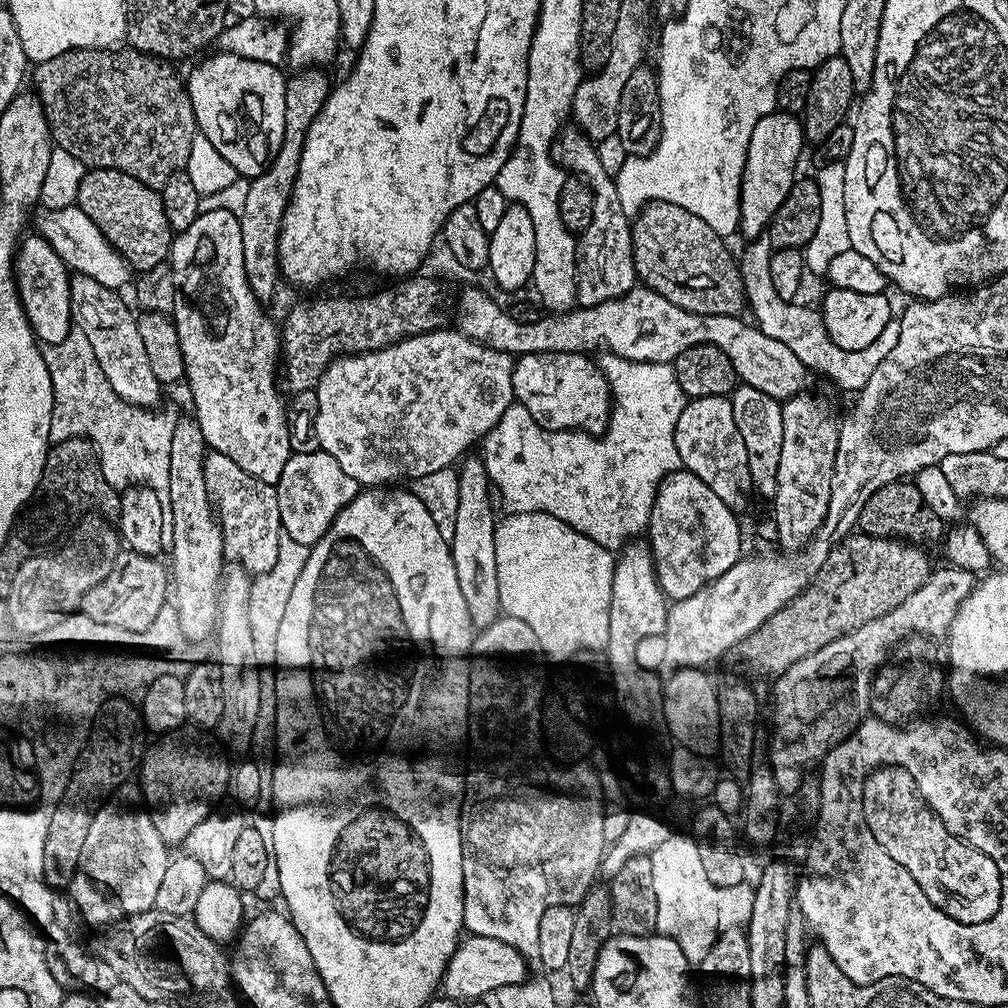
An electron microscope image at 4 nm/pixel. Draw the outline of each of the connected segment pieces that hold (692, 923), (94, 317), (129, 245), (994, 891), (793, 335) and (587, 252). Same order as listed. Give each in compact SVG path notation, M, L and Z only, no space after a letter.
M670 834L650 853L654 870L654 898L658 902L656 932L674 938L682 946L682 954L690 962L706 958L710 946L714 946L722 926L744 926L754 906L754 888L745 882L738 886L719 888L706 878L702 862L698 858L696 841L691 835Z
M73 275L70 282L72 319L78 331L90 338L94 358L98 358L98 366L102 366L102 374L106 374L106 382L110 382L114 394L136 408L152 410L159 405L156 403L160 400L162 385L154 378L154 370L150 370L133 309L130 304L128 309L120 295L117 289L102 286L102 282L94 282L94 278Z
M91 169L84 173L76 204L92 219L94 226L98 226L98 230L106 234L106 238L116 247L118 254L122 254L137 273L149 272L154 266L163 264L169 259L174 233L171 226L167 224L163 198L157 189L138 182L138 178L122 170Z
M893 764L875 768L864 777L864 788L860 792L862 824L867 835L888 855L889 861L903 870L930 898L935 908L940 908L960 924L981 924L991 918L1000 905L1000 875L994 858L982 854L974 846L960 840L940 821L935 810L916 791L916 783L905 768Z
M752 238L747 241L744 253L739 253L738 263L740 266L740 277L744 283L744 294L747 307L752 308L751 319L756 327L762 330L762 334L770 334L770 338L778 338L778 342L790 346L794 354L804 364L810 366L813 373L821 372L829 376L836 384L856 384L863 386L874 374L878 362L890 354L899 337L901 322L893 318L886 324L882 334L870 342L870 346L864 346L862 350L842 350L836 347L836 343L828 337L826 326L822 323L822 317L815 307L807 308L801 302L793 302L778 298L778 290L774 290L774 282L770 278L770 258L773 254L772 243L766 238Z
M568 127L559 133L552 145L552 158L565 173L579 174L594 194L590 222L576 241L576 304L589 308L607 300L616 300L637 287L638 277L632 257L632 225L630 217L622 210L615 179L608 176L606 170L602 170L602 162L598 162L596 144L579 128Z

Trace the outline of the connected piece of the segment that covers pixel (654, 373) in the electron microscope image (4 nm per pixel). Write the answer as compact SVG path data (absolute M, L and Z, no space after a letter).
M611 354L605 357L602 360L602 371L612 390L613 409L608 429L602 436L589 436L586 432L576 430L552 432L534 422L526 406L514 402L484 437L482 459L491 487L498 493L499 503L501 500L508 507L509 513L545 512L566 522L586 538L598 542L598 546L620 550L647 529L660 483L668 473L681 471L674 432L686 397L682 386L678 386L676 370L672 364L634 362Z

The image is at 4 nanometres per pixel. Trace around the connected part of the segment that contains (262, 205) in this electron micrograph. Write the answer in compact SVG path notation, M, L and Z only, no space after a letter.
M304 70L286 83L286 130L278 154L268 164L260 176L250 180L250 191L246 203L238 213L242 226L242 262L246 270L248 285L256 299L267 302L276 292L276 283L281 283L280 274L280 227L288 200L292 197L292 187L298 174L298 162L302 158L302 146L310 130L310 122L320 112L320 106L327 98L330 83L320 70Z

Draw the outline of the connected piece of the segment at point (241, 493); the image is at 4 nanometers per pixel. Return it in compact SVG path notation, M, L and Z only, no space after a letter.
M209 451L204 458L204 477L208 497L214 502L214 512L224 532L224 551L233 561L239 562L244 571L249 574L269 572L278 562L278 546L282 535L279 520L278 494L275 484L267 484L242 470L241 466L232 462L226 455Z

